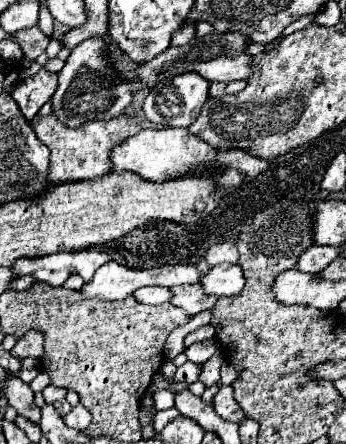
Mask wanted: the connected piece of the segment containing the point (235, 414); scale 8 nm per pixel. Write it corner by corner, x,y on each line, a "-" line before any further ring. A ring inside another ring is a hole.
221,386
219,388
217,396
213,398
213,408
223,420
229,420
235,424
239,424
239,420
243,420
243,416
245,416
233,398
233,386

